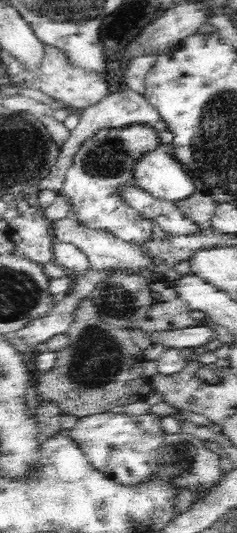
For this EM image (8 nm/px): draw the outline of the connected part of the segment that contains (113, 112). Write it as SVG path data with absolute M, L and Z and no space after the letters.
M125 86L119 88L119 91L116 91L116 93L108 93L108 95L102 97L96 105L79 111L78 125L72 129L72 131L69 131L69 137L61 145L60 153L56 158L55 164L51 167L49 174L39 181L38 189L50 189L59 194L64 185L68 167L72 165L75 153L79 150L80 145L82 145L88 137L93 136L98 129L102 129L102 127L128 127L128 125L136 123L153 126L160 119L160 112L158 112L154 106L150 105L150 102L146 100L144 95L140 95L137 91Z

